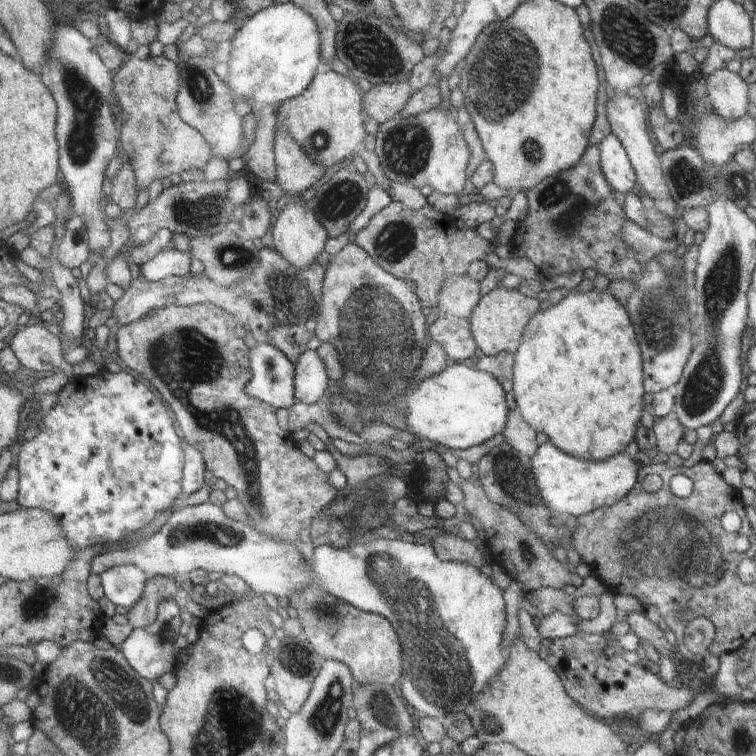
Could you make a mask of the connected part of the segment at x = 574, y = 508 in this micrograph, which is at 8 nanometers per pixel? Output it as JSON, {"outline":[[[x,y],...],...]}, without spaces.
{"outline":[[[550,441],[538,447],[531,459],[538,496],[559,518],[587,515],[597,508],[620,502],[636,486],[641,465],[627,453],[616,454],[604,462],[586,462],[562,452]]]}

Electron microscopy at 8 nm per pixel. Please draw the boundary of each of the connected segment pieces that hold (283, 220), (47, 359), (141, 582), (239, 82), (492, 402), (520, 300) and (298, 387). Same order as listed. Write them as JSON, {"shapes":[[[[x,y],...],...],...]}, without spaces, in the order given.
{"shapes":[[[[304,200],[288,204],[281,212],[275,212],[272,228],[272,242],[274,249],[294,264],[294,268],[306,268],[310,262],[316,260],[316,256],[324,251],[324,242],[328,238],[326,229],[314,216],[312,206],[308,206]]],[[[33,319],[14,336],[11,347],[18,354],[24,368],[55,373],[58,368],[70,369],[63,355],[63,339],[52,334],[47,323]]],[[[136,564],[114,566],[104,572],[104,590],[109,599],[118,606],[132,610],[146,594],[146,572]]],[[[291,1],[272,4],[248,15],[233,36],[226,66],[220,69],[233,101],[234,97],[242,97],[262,106],[272,106],[302,94],[313,82],[312,76],[320,64],[320,40],[317,22]]],[[[474,362],[456,363],[420,380],[397,397],[404,402],[404,430],[417,440],[435,442],[448,449],[467,449],[485,443],[505,431],[509,422],[506,392],[497,377],[479,369]]],[[[505,287],[496,288],[481,296],[476,310],[472,311],[470,328],[482,355],[496,356],[500,352],[514,354],[521,346],[522,336],[530,320],[540,311],[540,302],[534,297],[529,297],[517,289]]],[[[317,350],[305,352],[296,362],[296,374],[294,375],[296,402],[312,404],[320,400],[328,384],[324,365],[325,361],[318,356]]]]}

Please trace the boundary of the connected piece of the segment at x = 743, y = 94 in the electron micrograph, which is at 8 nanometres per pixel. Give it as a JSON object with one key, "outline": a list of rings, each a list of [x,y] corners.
{"outline":[[[718,68],[706,78],[707,96],[712,100],[714,111],[726,122],[742,118],[752,112],[753,105],[748,96],[748,85],[738,73]]]}

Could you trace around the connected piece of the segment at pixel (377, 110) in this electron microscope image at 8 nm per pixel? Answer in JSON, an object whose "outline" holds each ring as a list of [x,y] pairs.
{"outline":[[[410,82],[374,85],[366,93],[366,112],[378,124],[387,122],[398,115],[410,98]]]}

